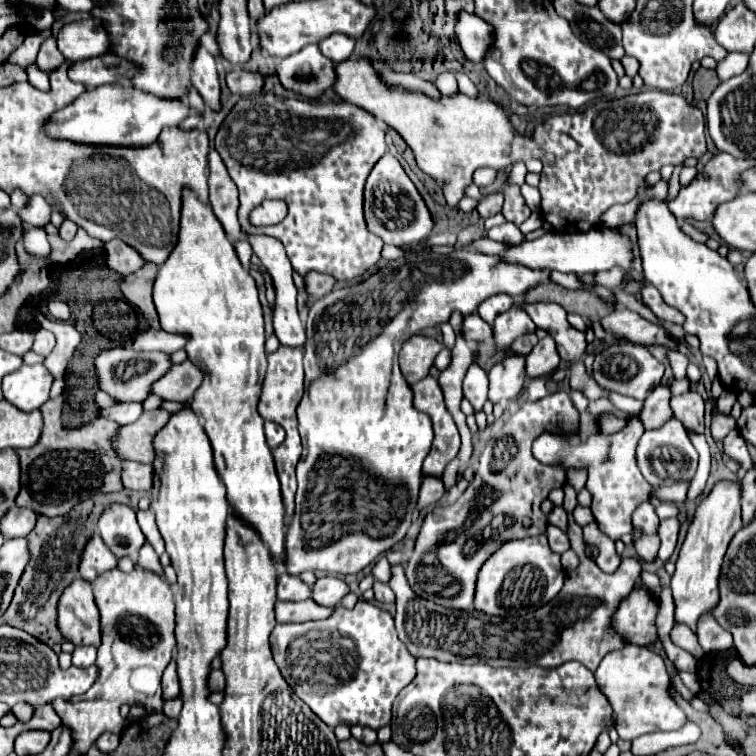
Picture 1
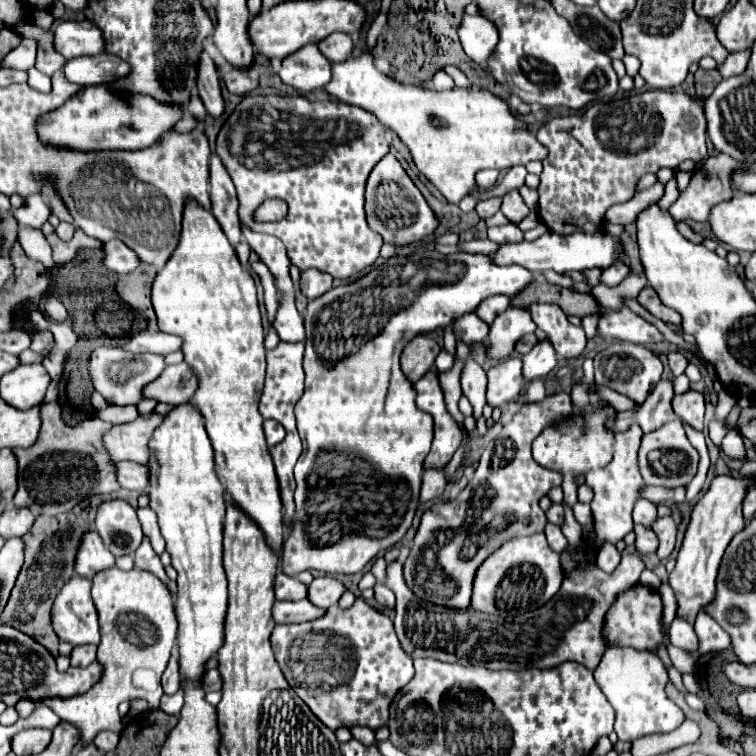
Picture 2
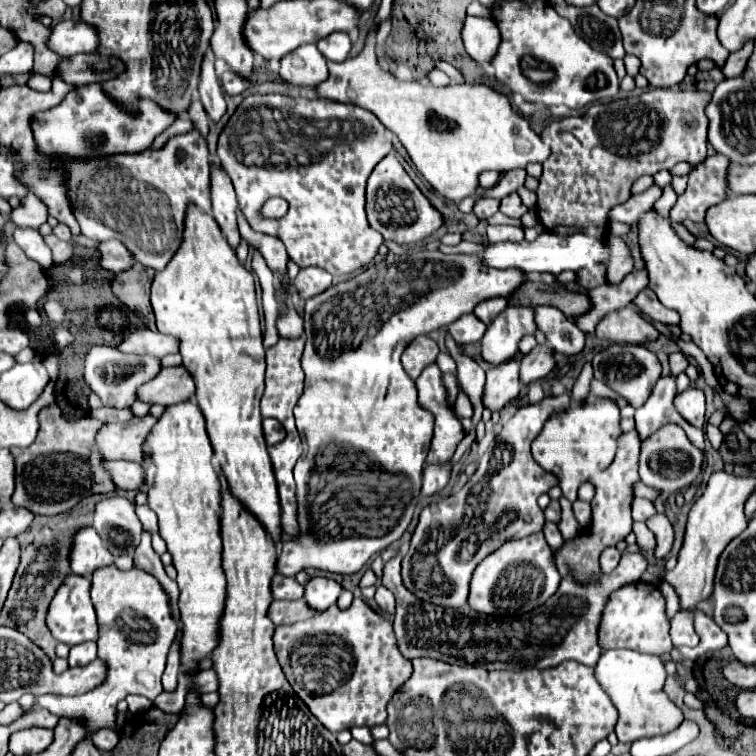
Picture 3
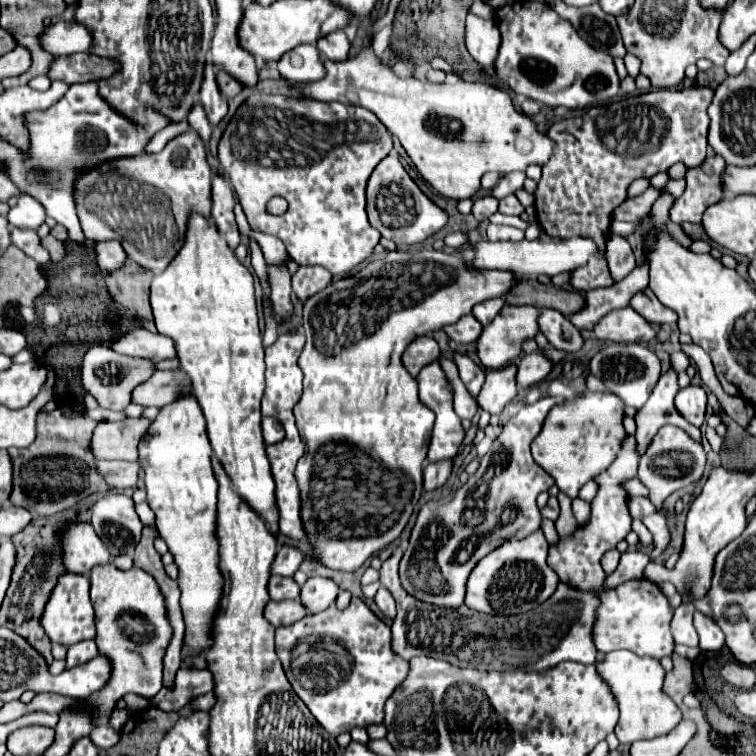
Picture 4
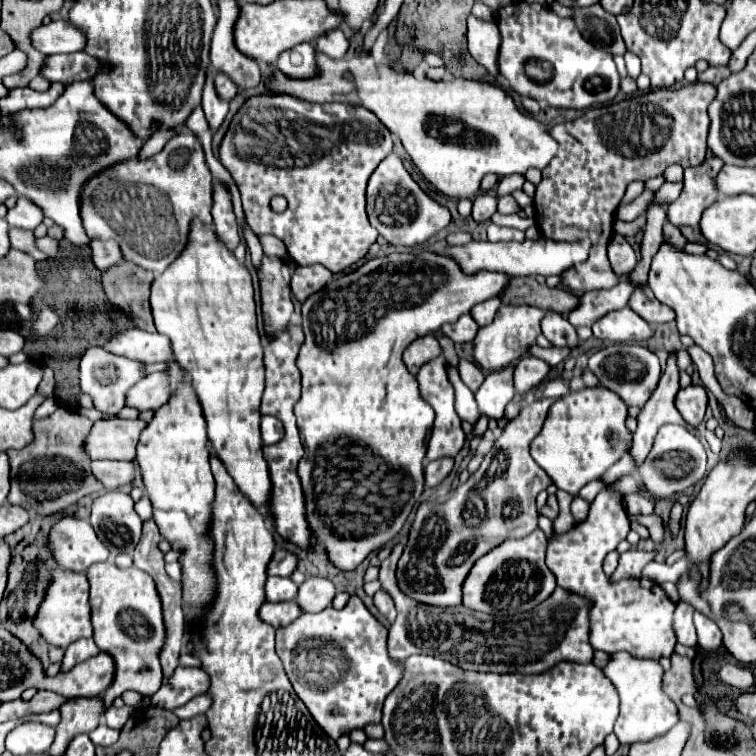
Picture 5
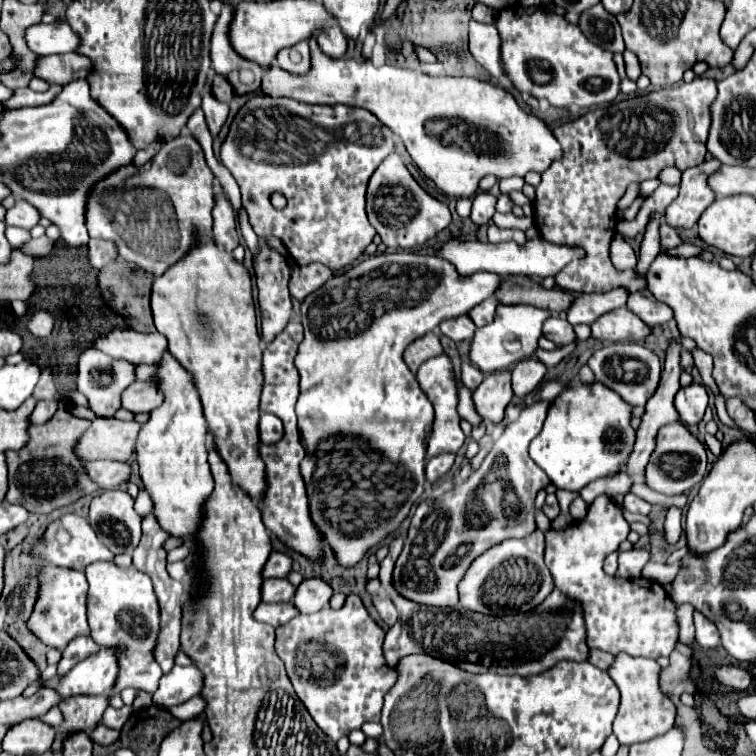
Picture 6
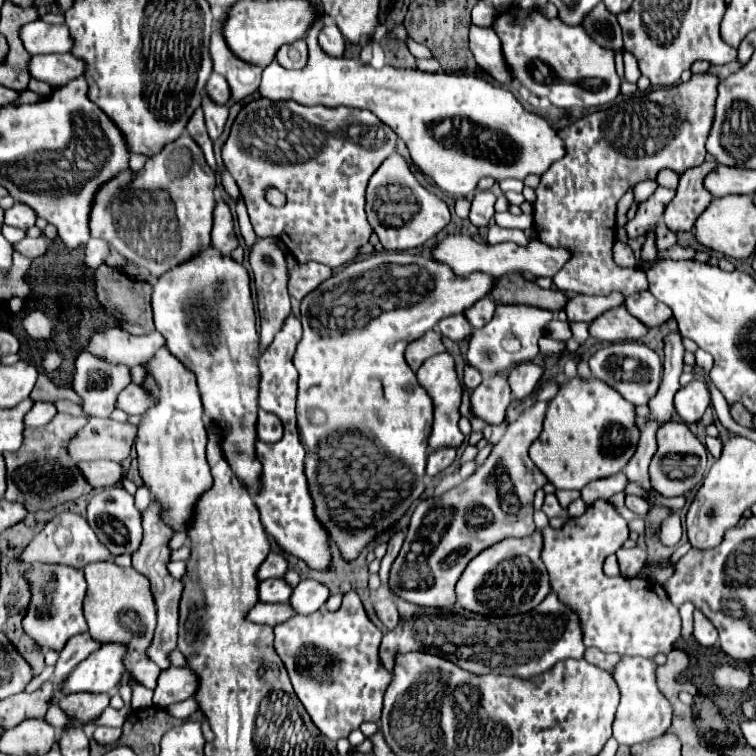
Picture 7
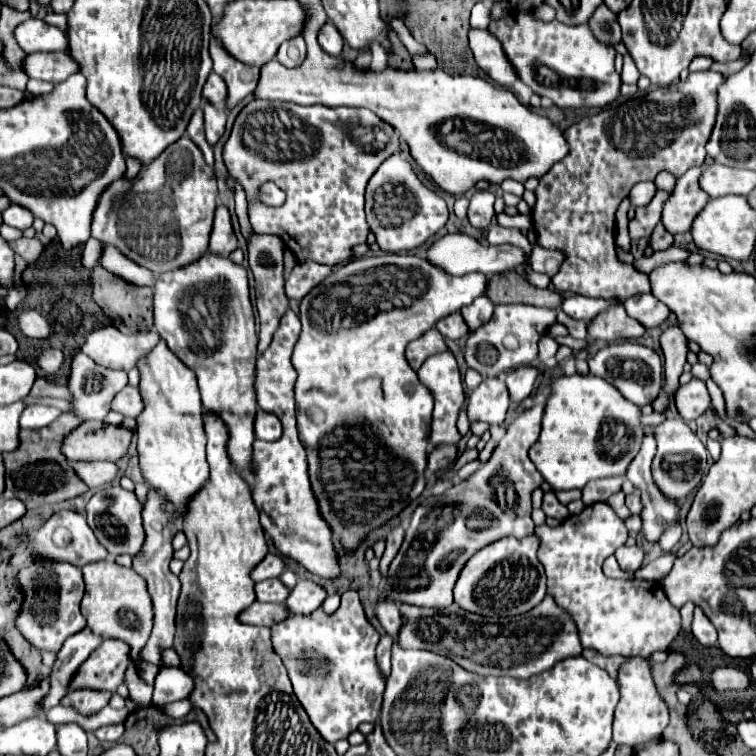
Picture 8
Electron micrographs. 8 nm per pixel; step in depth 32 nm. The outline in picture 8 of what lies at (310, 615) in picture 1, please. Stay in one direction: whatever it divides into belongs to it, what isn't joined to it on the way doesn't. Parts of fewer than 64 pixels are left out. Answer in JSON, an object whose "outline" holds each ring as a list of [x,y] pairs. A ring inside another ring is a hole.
{"outline":[[[252,604],[246,610],[240,612],[238,620],[242,624],[252,624],[252,626],[272,626],[288,616],[288,610],[284,604]]]}

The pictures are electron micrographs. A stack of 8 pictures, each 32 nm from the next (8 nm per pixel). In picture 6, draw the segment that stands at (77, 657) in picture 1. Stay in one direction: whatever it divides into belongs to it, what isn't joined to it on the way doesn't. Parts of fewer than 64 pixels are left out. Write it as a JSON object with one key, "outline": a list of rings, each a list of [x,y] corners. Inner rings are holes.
{"outline":[[[76,636],[74,640],[70,640],[70,644],[64,648],[62,658],[58,662],[58,672],[56,676],[66,676],[80,660],[88,658],[90,654],[98,652],[98,644],[90,638],[90,636]]]}

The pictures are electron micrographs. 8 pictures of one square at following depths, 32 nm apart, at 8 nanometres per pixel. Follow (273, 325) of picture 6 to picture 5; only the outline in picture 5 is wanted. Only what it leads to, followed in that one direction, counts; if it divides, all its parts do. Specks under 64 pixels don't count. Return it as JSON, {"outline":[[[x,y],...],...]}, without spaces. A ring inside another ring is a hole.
{"outline":[[[262,256],[262,264],[258,268],[258,284],[260,284],[260,300],[262,300],[262,318],[266,336],[274,336],[284,330],[292,316],[292,300],[290,300],[290,268],[278,256]]]}

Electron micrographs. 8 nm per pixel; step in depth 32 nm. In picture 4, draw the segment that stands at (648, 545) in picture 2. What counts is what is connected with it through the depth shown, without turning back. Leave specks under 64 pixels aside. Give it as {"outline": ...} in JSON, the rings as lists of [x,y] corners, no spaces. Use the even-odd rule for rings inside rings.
{"outline":[[[633,520],[631,527],[632,531],[637,534],[639,542],[642,542],[642,544],[650,544],[652,542],[652,534],[641,521]]]}

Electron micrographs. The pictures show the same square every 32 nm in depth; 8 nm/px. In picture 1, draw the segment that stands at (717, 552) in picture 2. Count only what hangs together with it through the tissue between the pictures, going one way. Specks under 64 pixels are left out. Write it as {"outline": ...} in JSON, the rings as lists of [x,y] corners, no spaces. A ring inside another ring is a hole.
{"outline":[[[718,480],[710,494],[698,504],[694,518],[690,522],[686,540],[676,560],[676,570],[672,574],[672,594],[676,602],[676,622],[688,624],[696,630],[696,620],[700,614],[708,614],[718,604],[718,574],[722,566],[724,552],[732,536],[742,528],[740,516],[742,484],[736,480]]]}

